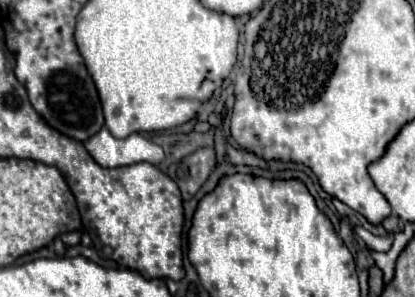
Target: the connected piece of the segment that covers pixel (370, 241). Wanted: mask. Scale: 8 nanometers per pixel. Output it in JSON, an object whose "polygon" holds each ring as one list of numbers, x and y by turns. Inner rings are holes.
{"polygon":[[362,226,354,228,355,235,359,236,369,250,387,252,393,244,393,234,387,233,385,236,376,236]]}

